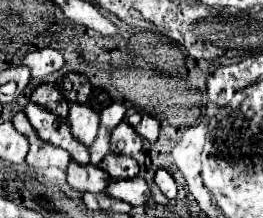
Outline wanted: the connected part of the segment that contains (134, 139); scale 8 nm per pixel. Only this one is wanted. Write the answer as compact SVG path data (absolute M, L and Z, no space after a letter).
M122 121L114 131L112 131L112 153L116 155L136 155L142 151L142 137L126 123Z

